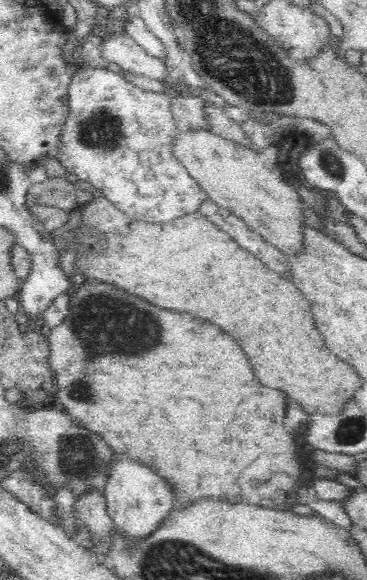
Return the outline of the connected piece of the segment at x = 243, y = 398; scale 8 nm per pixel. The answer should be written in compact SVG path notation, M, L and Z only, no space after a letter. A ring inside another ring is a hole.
M94 283L94 285L84 285L80 291L71 291L72 293L72 311L66 317L66 321L58 327L45 329L47 332L48 343L50 345L50 367L56 373L56 383L58 383L58 391L55 392L58 397L58 403L62 409L68 410L82 426L100 433L104 437L104 441L108 445L112 445L112 449L116 449L118 453L126 453L130 461L141 462L144 468L148 468L152 474L156 474L170 485L174 501L178 503L178 507L186 509L190 505L194 505L198 499L208 497L214 501L228 501L228 503L246 503L246 505L260 505L260 507L268 507L268 509L282 509L288 511L294 505L301 505L294 500L292 495L296 495L302 489L302 475L304 475L304 467L302 461L296 461L300 457L300 447L296 441L296 435L292 431L284 429L284 419L286 419L286 393L280 389L270 389L260 385L254 375L252 369L248 367L248 357L244 355L244 351L240 351L240 345L234 343L228 335L224 335L216 325L212 323L204 323L200 319L196 319L194 315L188 313L178 313L178 311L168 311L168 309L158 309L154 305L144 303L142 299L136 299L128 293L122 293L118 289L114 289L112 285L106 283ZM156 411L166 413L164 417L156 417Z

